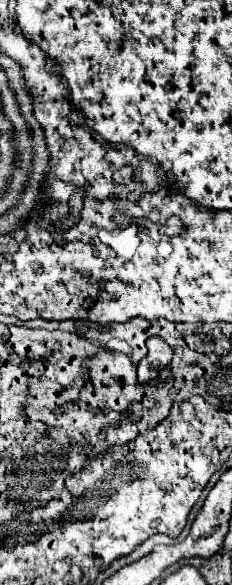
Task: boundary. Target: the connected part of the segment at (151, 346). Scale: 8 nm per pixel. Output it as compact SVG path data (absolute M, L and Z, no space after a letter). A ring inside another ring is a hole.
M147 339L149 353L137 365L137 379L141 385L149 385L159 377L159 371L169 365L173 349L163 343L163 339Z

